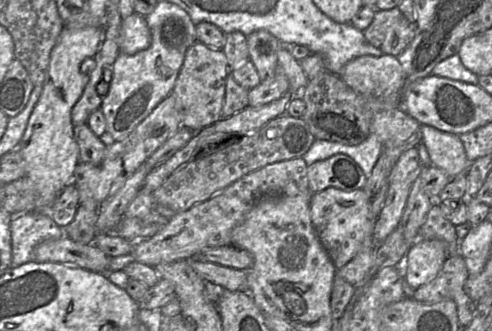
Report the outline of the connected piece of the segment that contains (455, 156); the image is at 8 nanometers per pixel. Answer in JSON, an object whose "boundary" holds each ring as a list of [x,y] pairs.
{"boundary":[[[427,125],[420,126],[421,144],[429,154],[431,163],[451,179],[466,173],[472,162],[468,161],[458,135],[440,131]]]}

